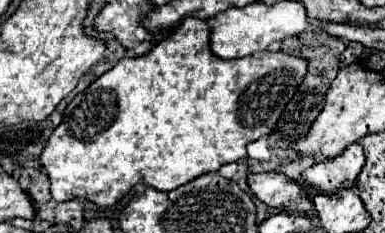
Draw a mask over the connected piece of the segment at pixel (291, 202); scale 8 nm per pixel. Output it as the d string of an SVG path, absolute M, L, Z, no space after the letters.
M279 172L249 174L247 184L251 192L271 208L297 210L297 212L313 210L313 202L305 194L301 184L287 178L285 174L279 174Z

